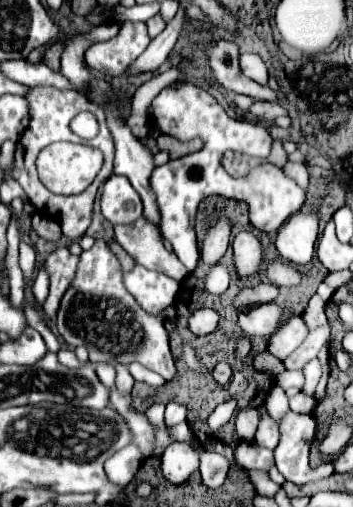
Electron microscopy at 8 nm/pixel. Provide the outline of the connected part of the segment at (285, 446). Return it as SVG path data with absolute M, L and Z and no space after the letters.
M288 411L284 421L280 423L282 439L274 449L276 467L288 481L294 483L308 483L330 477L334 473L334 466L324 463L312 469L308 465L308 451L314 439L314 417L312 415L298 415Z

